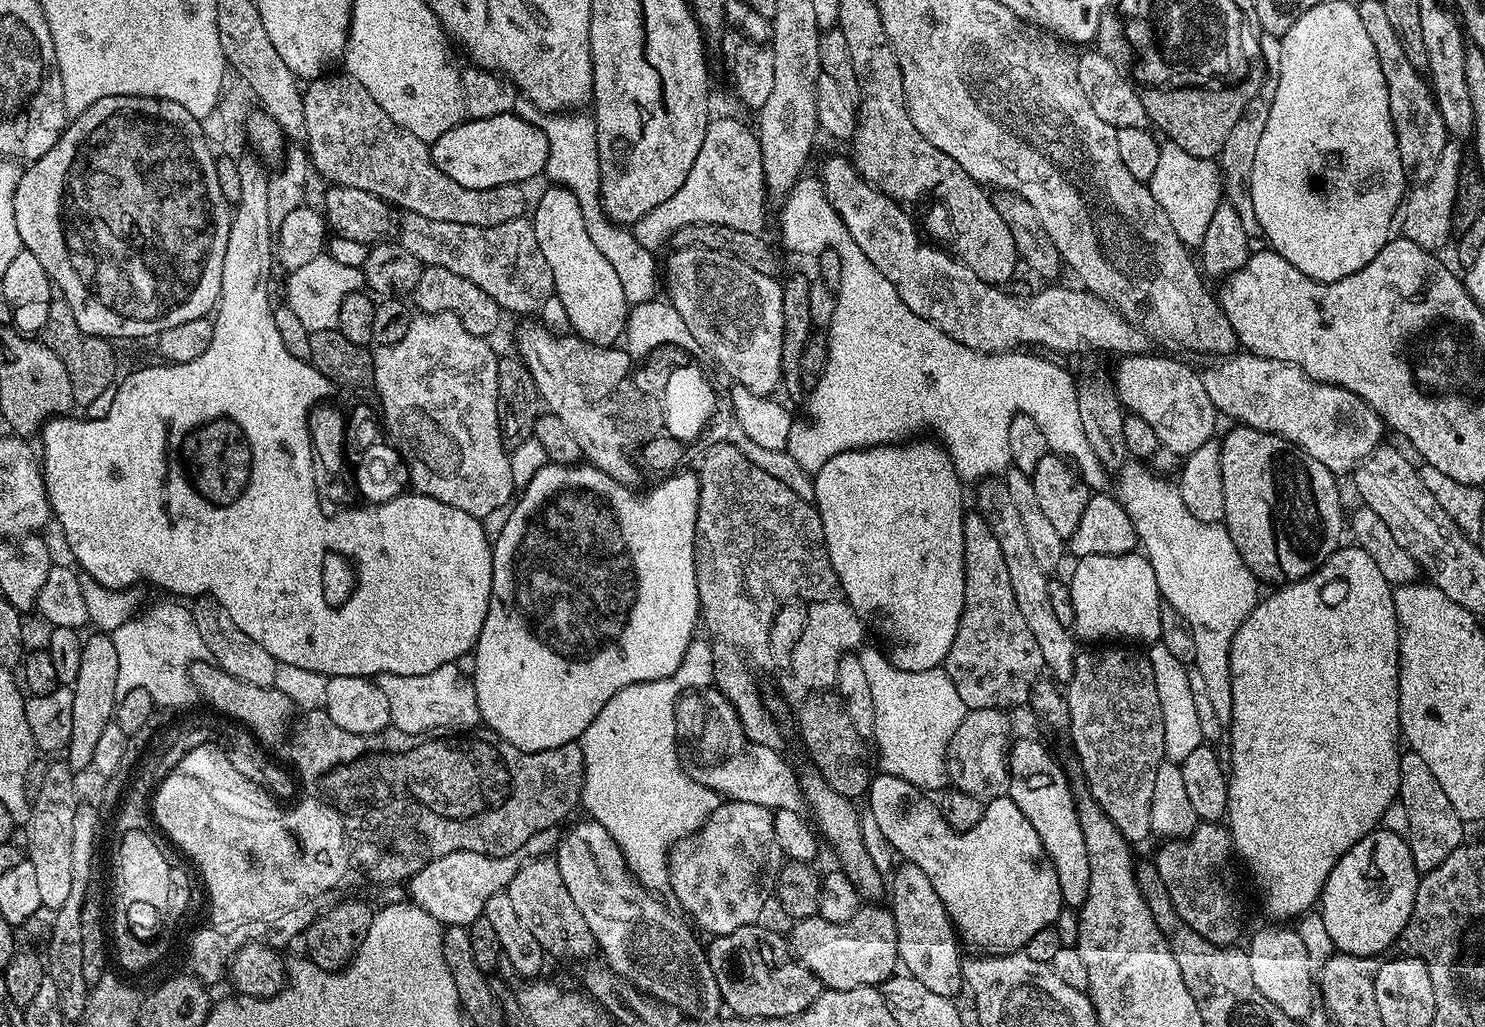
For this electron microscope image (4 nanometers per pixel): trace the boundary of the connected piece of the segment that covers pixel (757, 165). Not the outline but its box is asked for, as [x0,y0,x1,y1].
[672,116,764,232]

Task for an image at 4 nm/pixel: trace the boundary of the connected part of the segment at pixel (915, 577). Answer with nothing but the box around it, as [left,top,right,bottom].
[813,438,966,670]

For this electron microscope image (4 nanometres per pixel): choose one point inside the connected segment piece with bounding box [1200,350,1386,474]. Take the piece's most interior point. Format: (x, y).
(1338, 427)

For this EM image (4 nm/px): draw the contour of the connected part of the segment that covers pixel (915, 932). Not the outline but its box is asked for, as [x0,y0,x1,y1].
[890,862,966,998]

